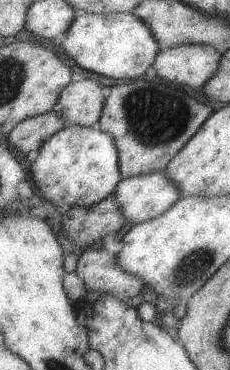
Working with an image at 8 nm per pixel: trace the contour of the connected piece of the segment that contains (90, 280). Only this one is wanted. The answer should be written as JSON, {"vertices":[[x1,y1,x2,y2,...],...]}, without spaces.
{"vertices":[[90,248,78,258,75,273,83,280,88,292,102,292,128,300,144,290,144,280,120,268,118,255,106,248]]}

